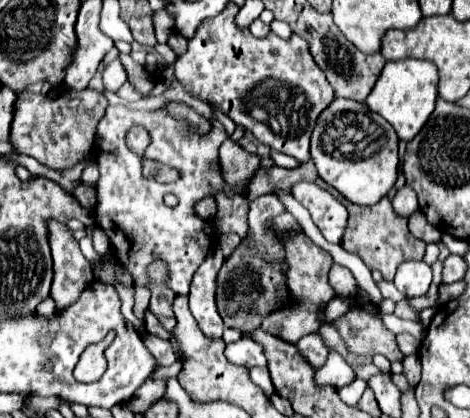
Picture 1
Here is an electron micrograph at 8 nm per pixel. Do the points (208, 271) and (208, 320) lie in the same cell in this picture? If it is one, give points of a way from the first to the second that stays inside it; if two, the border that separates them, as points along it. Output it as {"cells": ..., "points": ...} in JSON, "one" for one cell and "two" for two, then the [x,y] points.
{"cells":"one","points":[[209,313]]}

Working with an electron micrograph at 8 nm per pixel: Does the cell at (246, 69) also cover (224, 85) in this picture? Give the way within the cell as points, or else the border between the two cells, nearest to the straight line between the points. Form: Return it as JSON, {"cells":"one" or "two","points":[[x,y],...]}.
{"cells":"one","points":[[224,86]]}

